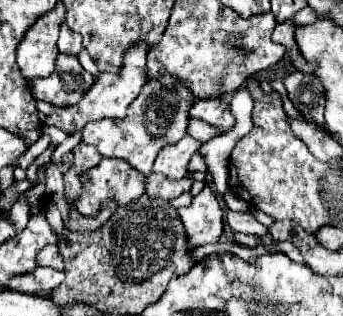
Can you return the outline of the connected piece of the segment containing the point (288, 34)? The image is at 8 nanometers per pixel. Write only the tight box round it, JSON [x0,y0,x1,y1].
[274,20,302,66]

